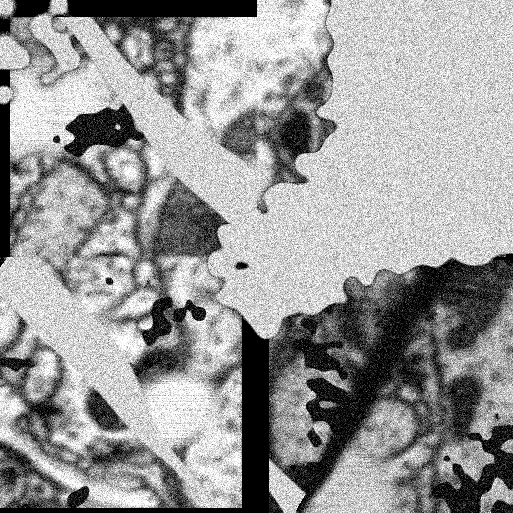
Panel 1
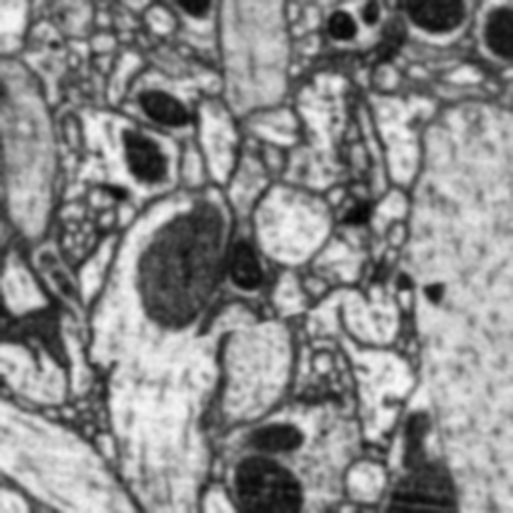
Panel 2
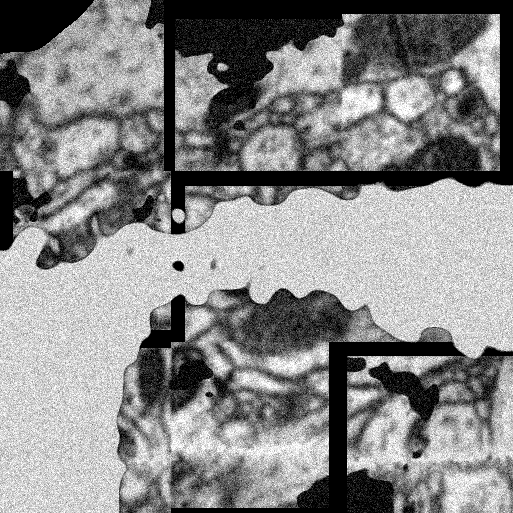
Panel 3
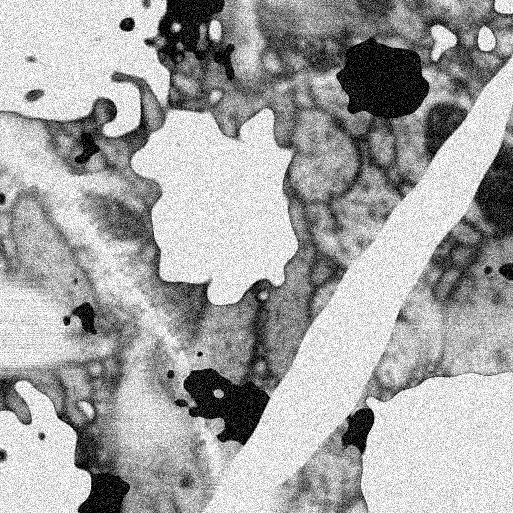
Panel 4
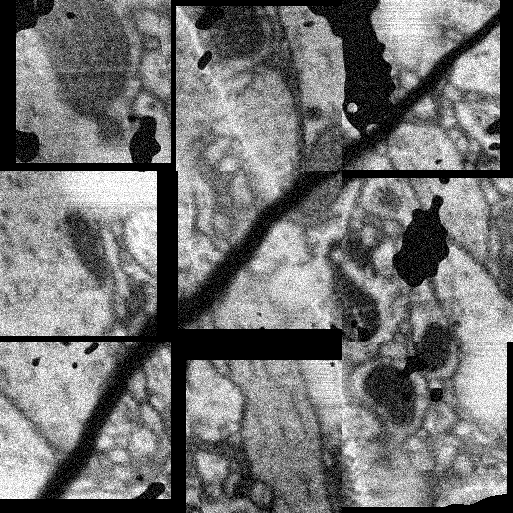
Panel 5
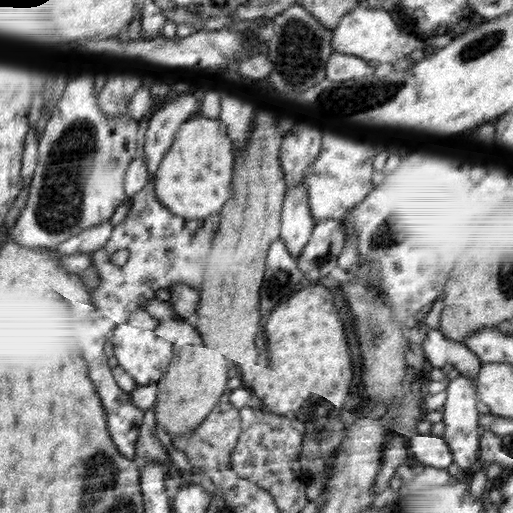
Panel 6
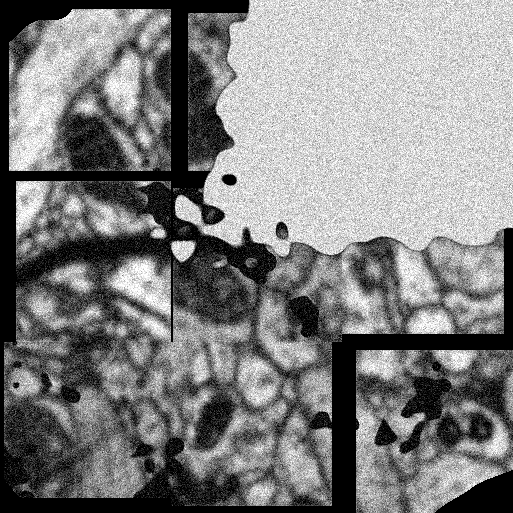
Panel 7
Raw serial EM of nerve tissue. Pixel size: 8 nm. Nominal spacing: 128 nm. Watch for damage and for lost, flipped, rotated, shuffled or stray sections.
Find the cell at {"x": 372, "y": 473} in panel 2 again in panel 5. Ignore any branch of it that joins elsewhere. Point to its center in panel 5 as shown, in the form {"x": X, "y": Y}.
{"x": 160, "y": 75}

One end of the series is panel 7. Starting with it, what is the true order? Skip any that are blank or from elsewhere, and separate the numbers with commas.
7, 2, 3, 5, 1, 4, 6

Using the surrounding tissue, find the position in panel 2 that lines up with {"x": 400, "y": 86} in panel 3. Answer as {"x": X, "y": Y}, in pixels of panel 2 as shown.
{"x": 373, "y": 482}

